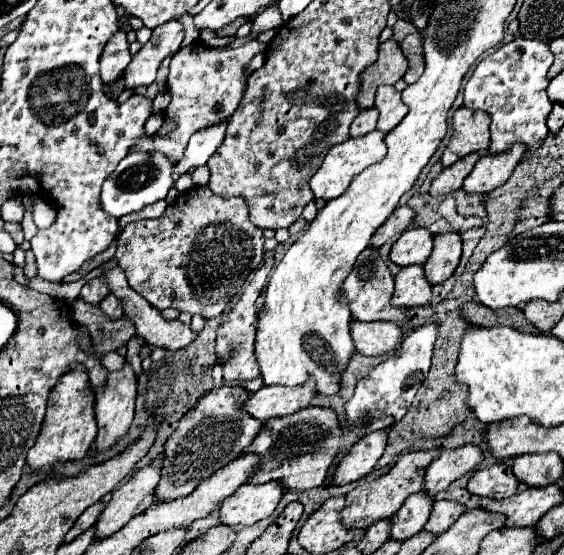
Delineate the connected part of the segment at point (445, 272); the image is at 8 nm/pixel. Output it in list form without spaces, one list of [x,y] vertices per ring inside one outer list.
[[[440,232],[434,236],[434,250],[424,264],[426,280],[434,286],[448,280],[462,256],[462,238],[458,232]]]

